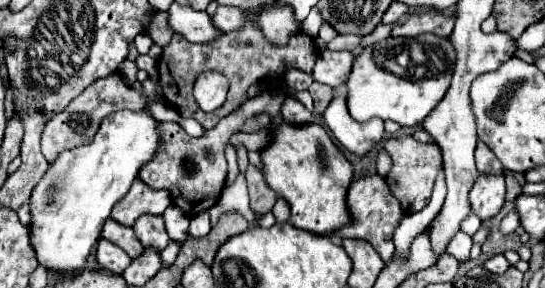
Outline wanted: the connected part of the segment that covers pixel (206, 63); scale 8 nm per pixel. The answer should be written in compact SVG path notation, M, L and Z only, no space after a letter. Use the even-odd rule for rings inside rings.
M247 21L245 27L241 27L241 31L221 33L217 39L213 39L213 43L189 43L183 37L173 35L171 43L163 49L163 55L157 61L157 69L167 103L175 103L181 117L191 117L199 123L205 123L205 129L211 129L217 125L223 113L231 113L231 103L241 103L247 99L247 89L255 81L273 81L275 85L279 85L283 81L285 71L301 69L305 73L311 73L315 61L317 61L317 49L315 49L315 41L309 35L297 33L293 35L293 39L289 39L287 47L277 47L269 43L265 35L261 35L255 23ZM207 69L219 69L231 81L227 101L213 113L205 113L197 107L191 89L195 77Z

